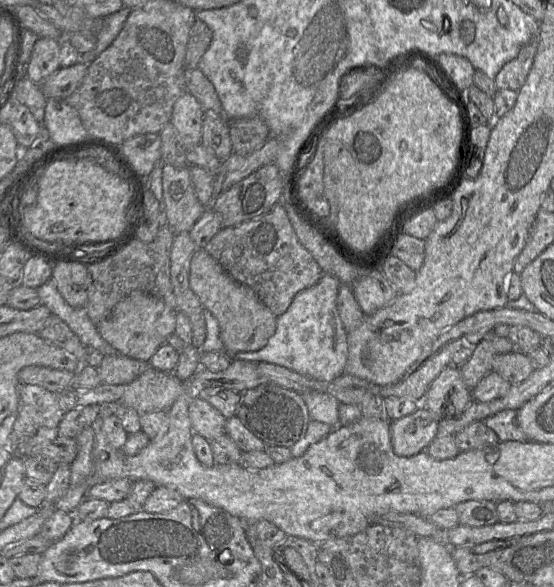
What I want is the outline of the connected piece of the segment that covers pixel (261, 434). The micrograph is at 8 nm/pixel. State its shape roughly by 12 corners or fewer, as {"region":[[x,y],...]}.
{"region":[[265,383],[235,416],[266,445],[291,448],[310,417],[300,393]]}

